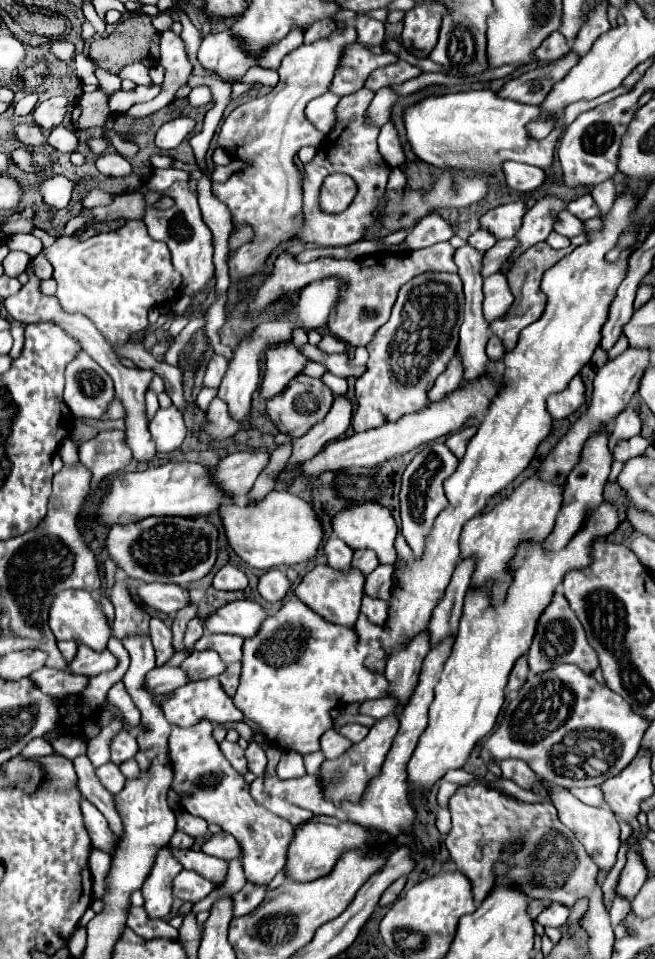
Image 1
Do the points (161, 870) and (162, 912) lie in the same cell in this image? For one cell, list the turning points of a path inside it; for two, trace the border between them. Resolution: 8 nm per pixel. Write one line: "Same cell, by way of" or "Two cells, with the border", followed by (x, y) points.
Same cell, by way of (155, 891)

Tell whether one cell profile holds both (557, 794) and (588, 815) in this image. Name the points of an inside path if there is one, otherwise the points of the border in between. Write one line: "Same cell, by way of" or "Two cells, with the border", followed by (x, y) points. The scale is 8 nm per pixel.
Same cell, by way of (573, 808)

